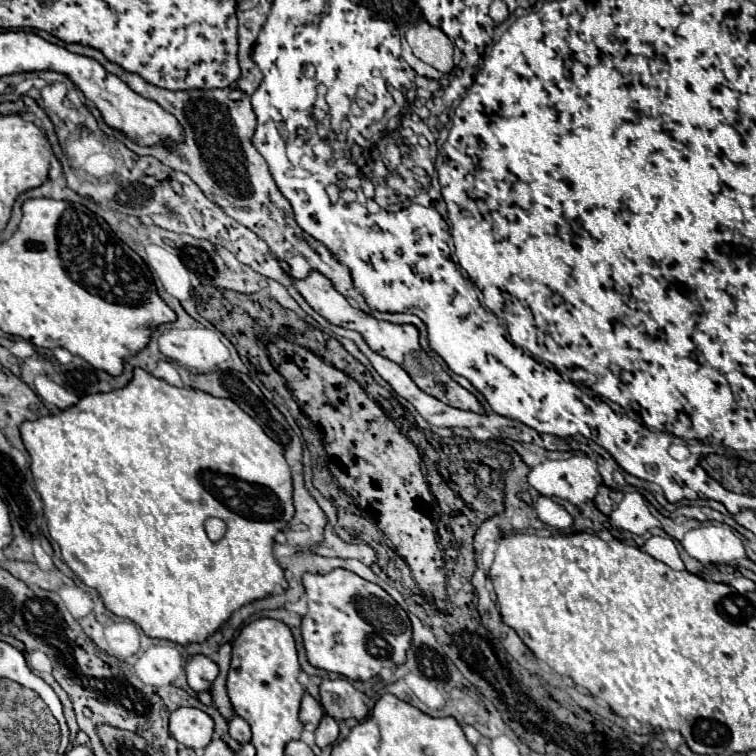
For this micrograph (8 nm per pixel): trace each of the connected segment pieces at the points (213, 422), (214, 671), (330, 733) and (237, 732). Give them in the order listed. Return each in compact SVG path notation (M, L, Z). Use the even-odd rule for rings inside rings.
M137 368L135 376L133 376L131 384L127 384L127 388L119 388L119 390L107 392L107 394L85 396L75 406L71 406L59 414L51 414L51 416L27 422L21 428L21 438L23 438L23 444L29 452L29 456L31 456L31 472L35 478L35 490L39 492L39 496L43 500L43 514L47 518L49 534L59 544L63 562L77 574L77 578L85 586L99 592L99 596L109 612L113 612L115 616L133 620L137 626L141 626L141 630L149 638L169 640L169 642L175 642L181 646L191 644L191 642L205 642L241 606L287 590L287 580L283 576L283 570L277 564L277 560L273 558L273 542L275 542L273 538L277 532L287 530L289 520L295 514L291 468L285 462L283 448L277 442L273 442L265 434L265 430L249 414L245 414L233 400L215 398L201 390L175 388L175 386L167 384L165 380L155 378L153 374ZM203 470L213 470L223 476L235 476L239 480L245 480L245 486L241 484L241 492L239 492L239 504L235 508L229 508L225 502L221 502L221 498L217 498L211 488L207 488L207 492L203 492L203 486L199 480L199 474ZM209 516L227 520L227 532L219 542L211 542L207 538L205 520Z
M193 656L187 664L187 682L195 692L211 692L211 686L219 674L219 668L213 660L205 656Z
M323 716L323 720L319 722L317 730L315 730L315 744L319 748L325 748L329 744L335 744L339 736L339 726L331 716Z
M235 716L233 720L229 720L229 734L231 734L231 738L235 738L239 744L251 742L251 728L249 728L249 724L247 724L241 716Z

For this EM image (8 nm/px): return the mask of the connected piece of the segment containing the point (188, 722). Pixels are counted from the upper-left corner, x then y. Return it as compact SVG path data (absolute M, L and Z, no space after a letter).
M177 708L169 716L169 732L179 744L199 750L213 738L213 720L199 708Z

